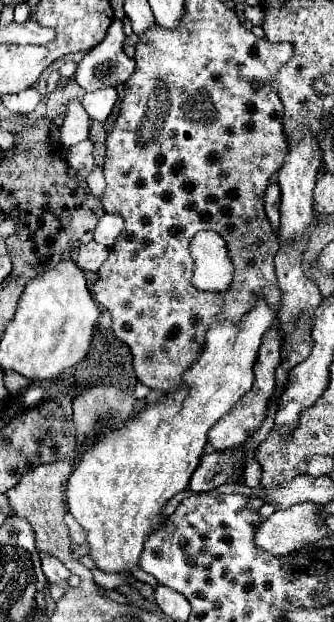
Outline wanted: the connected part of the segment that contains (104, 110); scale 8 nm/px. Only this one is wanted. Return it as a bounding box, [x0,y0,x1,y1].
[81,88,117,122]

